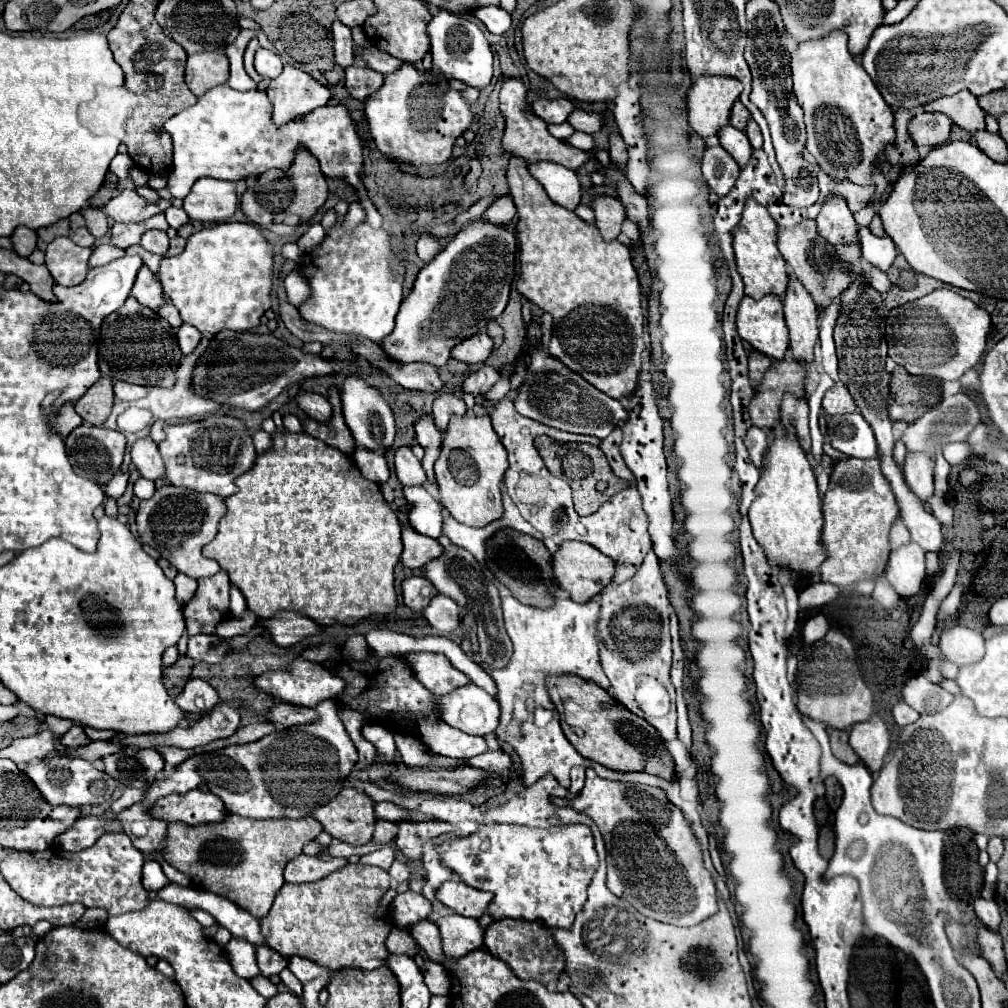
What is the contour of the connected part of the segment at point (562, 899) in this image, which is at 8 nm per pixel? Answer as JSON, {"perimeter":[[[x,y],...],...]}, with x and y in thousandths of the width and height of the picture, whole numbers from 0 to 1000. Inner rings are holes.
{"perimeter":[[[478,817],[476,823],[464,831],[444,833],[437,839],[438,855],[450,863],[464,879],[490,887],[484,899],[484,907],[496,911],[520,911],[540,913],[546,921],[565,921],[571,907],[581,895],[581,883],[593,863],[593,847],[589,843],[589,831],[583,819],[569,817],[569,821],[522,821],[510,817]]]}

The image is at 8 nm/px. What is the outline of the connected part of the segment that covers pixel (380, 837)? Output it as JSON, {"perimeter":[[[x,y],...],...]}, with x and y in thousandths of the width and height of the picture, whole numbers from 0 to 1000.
{"perimeter":[[[373,813],[373,823],[371,823],[371,833],[373,837],[387,837],[395,827],[395,817],[385,815],[385,813]]]}

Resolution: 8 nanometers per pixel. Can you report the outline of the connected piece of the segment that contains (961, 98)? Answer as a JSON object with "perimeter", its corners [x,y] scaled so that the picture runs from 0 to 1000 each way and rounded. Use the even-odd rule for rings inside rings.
{"perimeter":[[[954,89],[948,95],[931,97],[931,99],[923,101],[923,103],[919,103],[915,109],[919,109],[919,111],[935,111],[946,123],[960,129],[962,133],[978,127],[978,121],[976,121],[978,111],[970,105],[970,97],[966,97],[966,93],[962,93],[960,89]]]}

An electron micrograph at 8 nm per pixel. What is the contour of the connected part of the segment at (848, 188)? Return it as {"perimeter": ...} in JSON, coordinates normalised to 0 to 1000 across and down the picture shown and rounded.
{"perimeter":[[[831,181],[825,188],[827,194],[835,194],[843,206],[843,210],[851,210],[863,200],[863,194],[867,192],[867,187],[863,185],[849,185],[843,181]]]}

